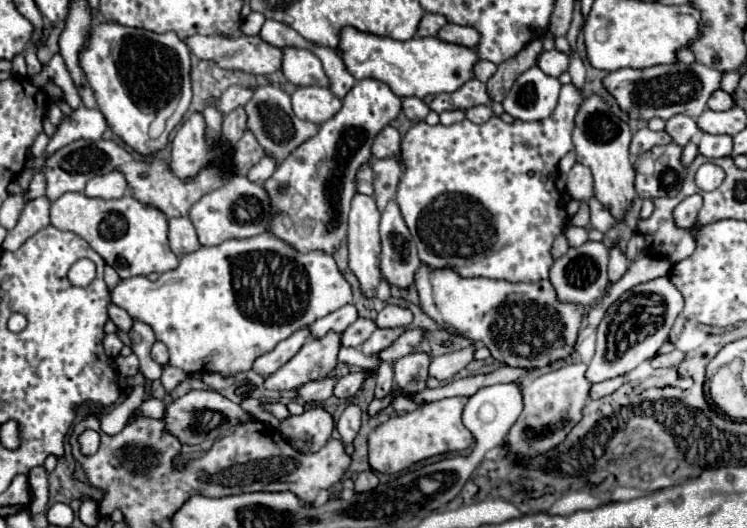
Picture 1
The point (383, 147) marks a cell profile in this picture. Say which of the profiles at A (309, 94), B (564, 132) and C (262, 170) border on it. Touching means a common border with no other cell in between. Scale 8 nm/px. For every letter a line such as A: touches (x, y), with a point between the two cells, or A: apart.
A: apart
B: touches (399, 146)
C: apart

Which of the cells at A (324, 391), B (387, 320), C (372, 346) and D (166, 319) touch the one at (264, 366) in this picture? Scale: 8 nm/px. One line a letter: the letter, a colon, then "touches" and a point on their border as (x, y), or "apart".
A: apart
B: apart
C: apart
D: touches (275, 346)

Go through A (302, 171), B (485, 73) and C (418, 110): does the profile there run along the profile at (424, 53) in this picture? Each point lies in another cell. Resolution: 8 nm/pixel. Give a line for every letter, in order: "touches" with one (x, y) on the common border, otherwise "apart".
A: touches (382, 82)
B: touches (474, 66)
C: touches (413, 96)

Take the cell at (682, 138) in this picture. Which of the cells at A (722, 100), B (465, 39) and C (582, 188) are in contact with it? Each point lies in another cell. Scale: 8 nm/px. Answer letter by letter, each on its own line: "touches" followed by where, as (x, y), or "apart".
A: apart
B: apart
C: apart

